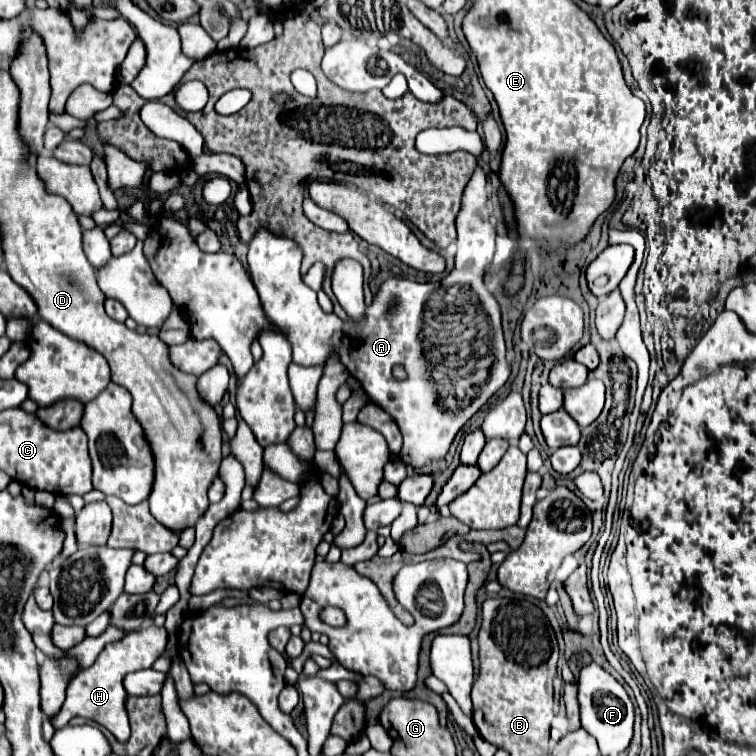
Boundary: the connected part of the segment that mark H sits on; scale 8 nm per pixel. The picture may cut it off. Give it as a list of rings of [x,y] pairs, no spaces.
[[[157,626],[139,628],[131,634],[127,634],[121,642],[107,644],[91,668],[87,668],[71,678],[71,682],[67,686],[67,698],[63,702],[63,708],[51,720],[53,726],[63,728],[63,726],[67,726],[67,722],[71,718],[83,716],[83,718],[95,720],[97,724],[107,728],[117,740],[125,742],[129,738],[129,714],[125,708],[127,690],[123,686],[123,678],[129,672],[151,668],[155,664],[155,660],[165,654],[165,648],[167,648],[167,630],[157,628]]]

